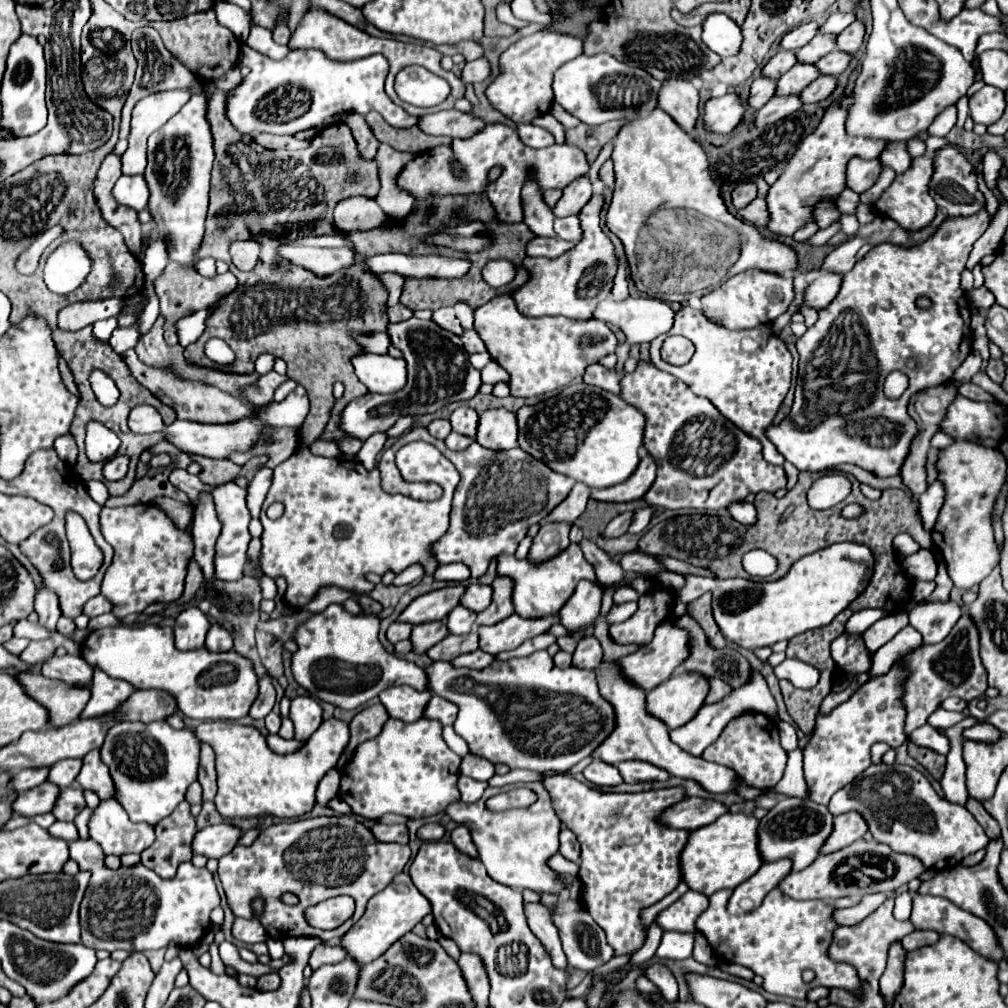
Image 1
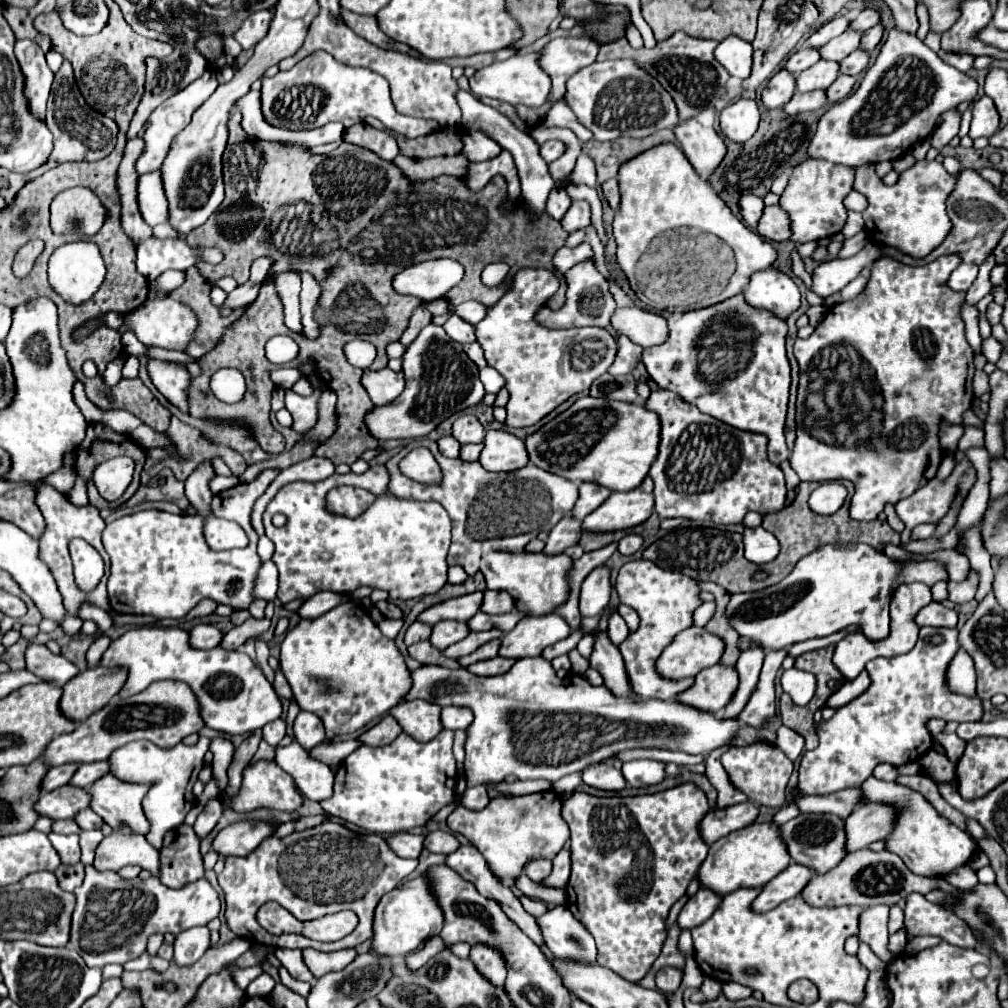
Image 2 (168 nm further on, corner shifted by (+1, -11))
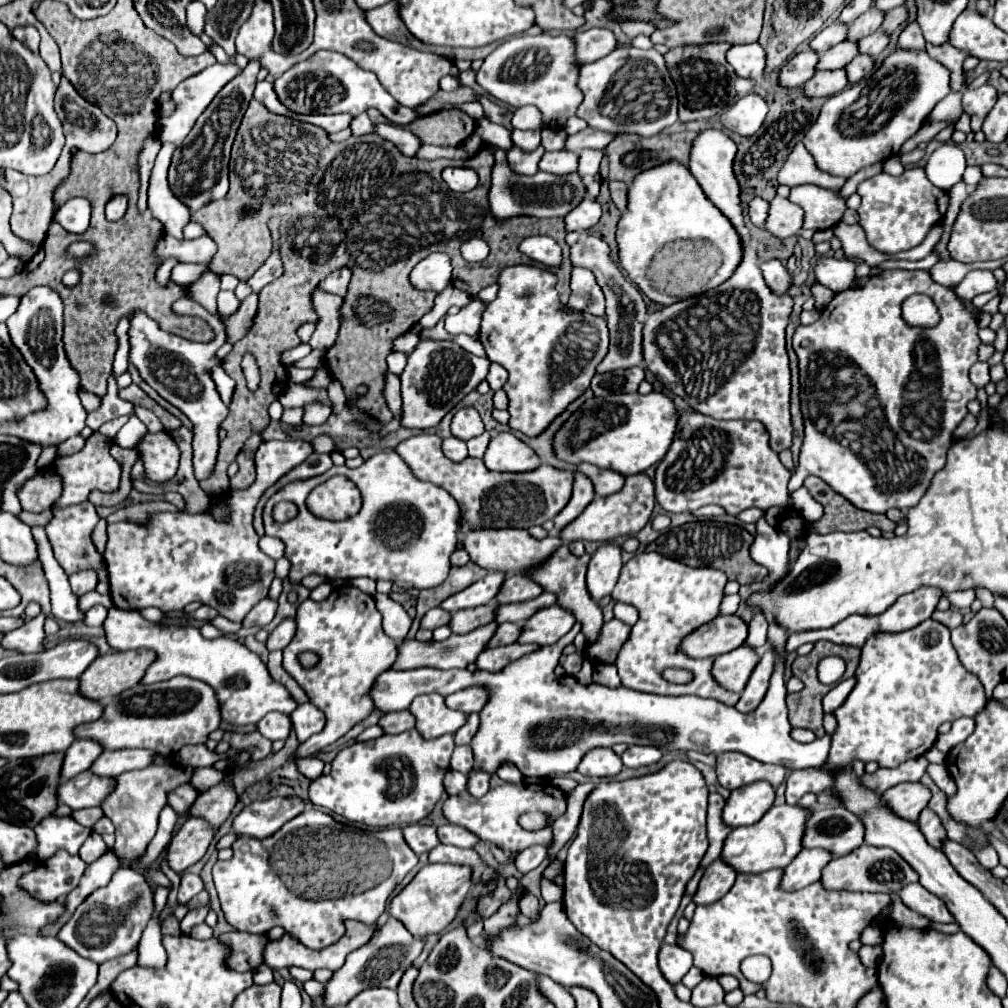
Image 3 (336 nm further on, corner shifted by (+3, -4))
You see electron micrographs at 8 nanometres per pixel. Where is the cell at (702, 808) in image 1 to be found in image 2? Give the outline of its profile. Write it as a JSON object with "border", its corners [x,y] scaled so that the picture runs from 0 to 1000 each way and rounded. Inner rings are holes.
{"border":[[[732,797],[720,803],[704,803],[698,813],[692,816],[692,826],[698,836],[708,836],[714,830],[720,830],[722,826],[736,822],[744,816],[748,816],[752,809],[752,801],[748,797]]]}

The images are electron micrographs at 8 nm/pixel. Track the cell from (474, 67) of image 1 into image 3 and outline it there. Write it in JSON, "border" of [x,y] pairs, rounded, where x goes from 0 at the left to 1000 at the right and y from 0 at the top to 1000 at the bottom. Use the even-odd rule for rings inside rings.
{"border":[[[534,34],[534,36],[512,36],[502,40],[500,44],[496,44],[478,63],[478,67],[474,69],[474,83],[484,89],[490,97],[506,103],[508,107],[516,107],[516,105],[532,105],[538,111],[538,121],[540,127],[546,129],[558,129],[562,125],[562,119],[565,115],[571,113],[579,93],[573,87],[573,69],[575,63],[571,60],[571,42],[567,36],[556,34],[556,36],[546,36],[546,34]]]}

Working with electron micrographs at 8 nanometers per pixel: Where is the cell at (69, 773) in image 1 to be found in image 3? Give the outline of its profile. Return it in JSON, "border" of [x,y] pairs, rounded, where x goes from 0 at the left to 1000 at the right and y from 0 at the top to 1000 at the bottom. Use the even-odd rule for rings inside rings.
{"border":[[[123,742],[113,746],[103,744],[99,748],[99,754],[91,758],[89,766],[95,766],[99,770],[119,770],[135,762],[145,762],[153,758],[155,752],[157,752],[157,746],[153,744],[137,744],[137,742]]]}

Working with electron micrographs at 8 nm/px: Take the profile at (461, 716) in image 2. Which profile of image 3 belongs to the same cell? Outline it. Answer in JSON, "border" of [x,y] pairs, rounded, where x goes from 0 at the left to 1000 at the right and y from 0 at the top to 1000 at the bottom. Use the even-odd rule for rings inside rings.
{"border":[[[466,681],[466,683],[460,683],[460,685],[454,685],[450,688],[446,688],[442,692],[442,698],[446,702],[452,702],[456,706],[462,706],[462,708],[468,708],[468,706],[476,706],[482,696],[486,692],[486,685],[480,683],[480,681]]]}

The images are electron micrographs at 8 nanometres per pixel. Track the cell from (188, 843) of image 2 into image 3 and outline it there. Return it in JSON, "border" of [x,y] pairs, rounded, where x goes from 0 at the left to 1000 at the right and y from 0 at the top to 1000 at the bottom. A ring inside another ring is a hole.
{"border":[[[183,867],[181,869],[181,877],[177,881],[177,899],[183,899],[187,897],[196,885],[200,885],[200,873],[198,869],[192,869],[192,867]]]}

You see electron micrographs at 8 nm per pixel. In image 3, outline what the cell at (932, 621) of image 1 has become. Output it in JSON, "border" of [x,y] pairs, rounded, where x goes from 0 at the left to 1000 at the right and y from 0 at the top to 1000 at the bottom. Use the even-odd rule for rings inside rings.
{"border":[[[925,613],[897,627],[867,629],[855,641],[853,659],[847,671],[849,671],[847,685],[841,688],[839,696],[827,706],[831,722],[825,730],[821,762],[808,762],[806,766],[802,764],[784,766],[780,772],[780,798],[792,798],[800,786],[815,788],[821,782],[821,778],[825,778],[825,762],[833,758],[855,754],[855,756],[871,756],[873,762],[889,762],[897,754],[917,750],[927,740],[933,718],[946,716],[948,712],[954,710],[968,710],[968,706],[972,706],[972,702],[976,702],[980,694],[976,690],[976,681],[972,679],[970,671],[966,671],[952,659],[948,645],[944,643],[942,637],[942,625]]]}

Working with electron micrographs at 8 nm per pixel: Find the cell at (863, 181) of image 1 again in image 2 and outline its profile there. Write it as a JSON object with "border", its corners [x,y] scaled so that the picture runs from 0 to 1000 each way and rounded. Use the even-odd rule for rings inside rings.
{"border":[[[845,188],[845,189],[839,193],[837,203],[839,203],[843,209],[857,209],[857,207],[861,205],[861,197],[859,197],[855,191],[851,191],[851,189]]]}

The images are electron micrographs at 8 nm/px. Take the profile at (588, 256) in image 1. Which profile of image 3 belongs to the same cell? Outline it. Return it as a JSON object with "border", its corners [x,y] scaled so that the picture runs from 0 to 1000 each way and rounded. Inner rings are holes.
{"border":[[[569,266],[566,270],[565,286],[567,289],[563,304],[565,304],[567,308],[585,310],[585,312],[589,312],[589,313],[599,313],[599,292],[597,292],[595,284],[591,282],[587,270],[583,270],[583,268],[579,268],[579,266]]]}

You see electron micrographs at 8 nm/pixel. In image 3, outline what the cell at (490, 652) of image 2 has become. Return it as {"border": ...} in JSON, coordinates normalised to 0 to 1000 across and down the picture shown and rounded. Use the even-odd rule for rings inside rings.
{"border":[[[502,617],[502,619],[496,619],[494,625],[492,625],[492,631],[486,635],[486,643],[490,641],[498,641],[498,639],[508,639],[514,635],[516,631],[516,625],[518,621],[516,619],[508,619],[508,617]]]}

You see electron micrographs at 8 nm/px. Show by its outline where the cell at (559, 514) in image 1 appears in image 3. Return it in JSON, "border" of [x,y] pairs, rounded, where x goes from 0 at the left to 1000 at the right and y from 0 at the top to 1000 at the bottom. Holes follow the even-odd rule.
{"border":[[[575,460],[573,466],[579,468],[591,480],[593,492],[603,492],[607,488],[613,488],[621,476],[615,468],[609,468],[605,464],[591,464],[589,460]]]}

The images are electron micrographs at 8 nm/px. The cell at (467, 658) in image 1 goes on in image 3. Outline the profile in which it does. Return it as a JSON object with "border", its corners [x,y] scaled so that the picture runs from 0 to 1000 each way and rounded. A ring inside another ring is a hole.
{"border":[[[504,639],[504,641],[492,641],[492,643],[484,643],[480,645],[474,655],[472,655],[472,661],[476,665],[484,665],[484,667],[496,667],[500,665],[508,655],[514,655],[518,653],[520,649],[526,649],[526,647],[532,647],[536,641],[534,639]]]}

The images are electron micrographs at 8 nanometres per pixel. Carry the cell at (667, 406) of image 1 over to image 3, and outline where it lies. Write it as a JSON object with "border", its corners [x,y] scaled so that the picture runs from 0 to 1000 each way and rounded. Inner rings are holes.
{"border":[[[677,409],[675,411],[675,429],[671,429],[671,437],[663,452],[651,464],[651,496],[661,508],[688,508],[700,500],[712,500],[722,510],[730,512],[740,504],[762,506],[766,502],[780,502],[782,498],[782,476],[784,466],[774,458],[772,450],[766,448],[762,440],[762,429],[754,419],[738,419],[738,417],[706,417],[704,413],[692,409]]]}

